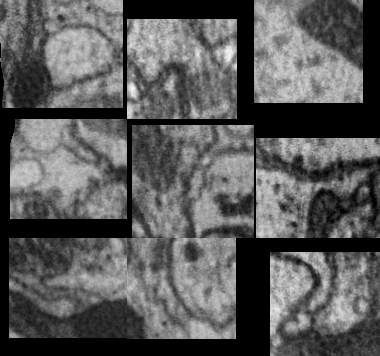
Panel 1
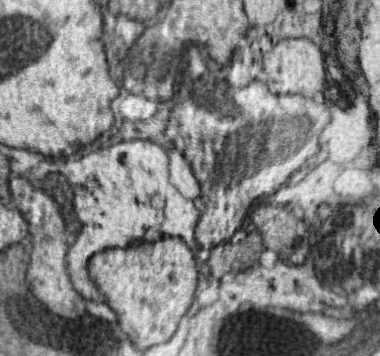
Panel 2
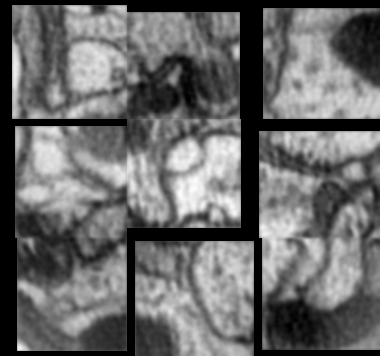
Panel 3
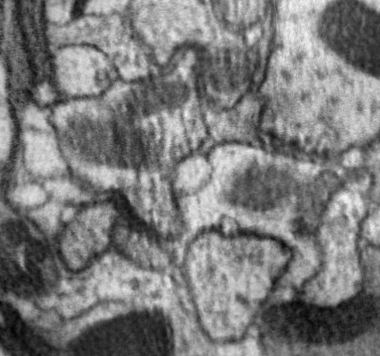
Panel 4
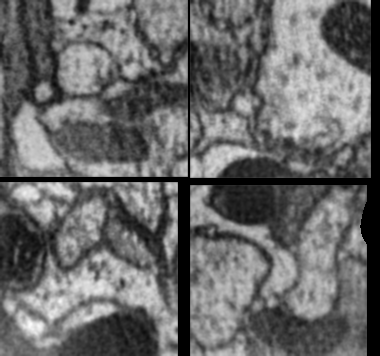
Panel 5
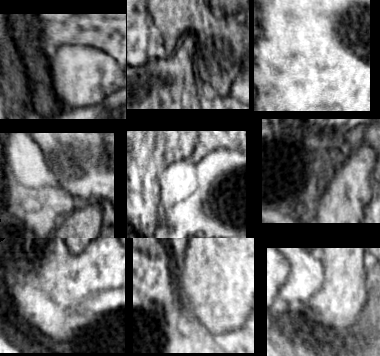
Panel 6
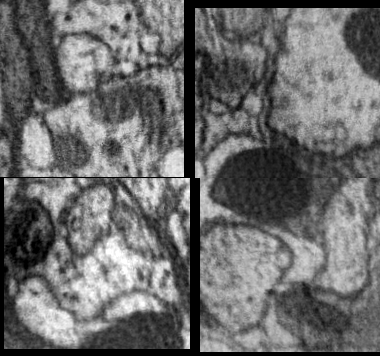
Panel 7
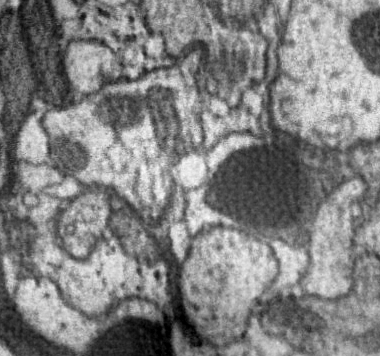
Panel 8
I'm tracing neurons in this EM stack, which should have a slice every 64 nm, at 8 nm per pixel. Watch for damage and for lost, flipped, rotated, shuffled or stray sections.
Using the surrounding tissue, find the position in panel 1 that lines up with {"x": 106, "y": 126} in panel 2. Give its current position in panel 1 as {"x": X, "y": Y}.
{"x": 267, "y": 149}

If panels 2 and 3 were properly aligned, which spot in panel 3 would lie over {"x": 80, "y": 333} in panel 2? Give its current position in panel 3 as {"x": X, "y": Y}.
{"x": 307, "y": 327}

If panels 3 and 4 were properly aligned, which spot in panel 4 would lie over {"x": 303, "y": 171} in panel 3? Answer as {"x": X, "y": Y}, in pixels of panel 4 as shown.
{"x": 298, "y": 158}

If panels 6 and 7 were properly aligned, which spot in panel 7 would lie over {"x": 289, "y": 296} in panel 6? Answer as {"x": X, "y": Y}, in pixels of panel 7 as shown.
{"x": 293, "y": 279}

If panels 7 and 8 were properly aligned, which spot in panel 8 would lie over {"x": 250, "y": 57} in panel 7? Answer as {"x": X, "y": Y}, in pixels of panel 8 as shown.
{"x": 249, "y": 48}

